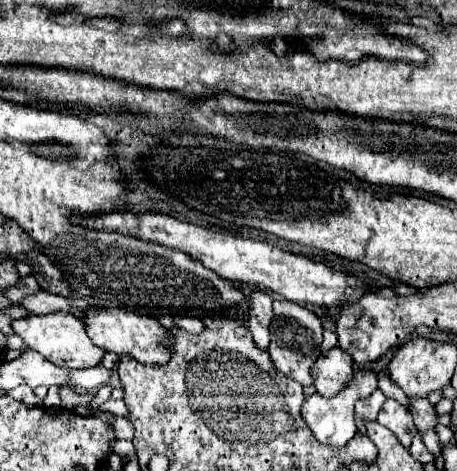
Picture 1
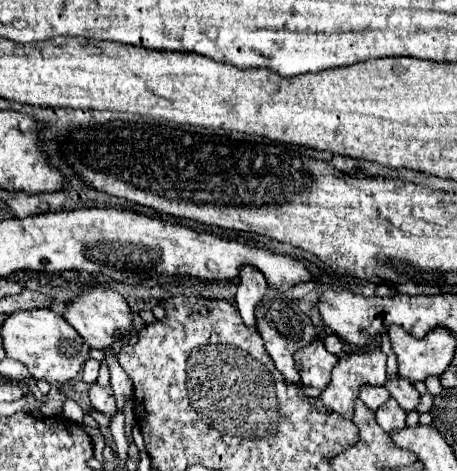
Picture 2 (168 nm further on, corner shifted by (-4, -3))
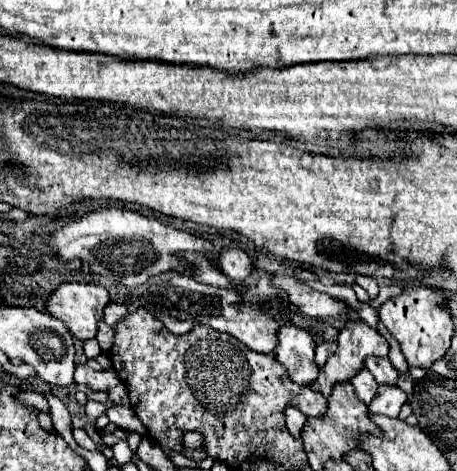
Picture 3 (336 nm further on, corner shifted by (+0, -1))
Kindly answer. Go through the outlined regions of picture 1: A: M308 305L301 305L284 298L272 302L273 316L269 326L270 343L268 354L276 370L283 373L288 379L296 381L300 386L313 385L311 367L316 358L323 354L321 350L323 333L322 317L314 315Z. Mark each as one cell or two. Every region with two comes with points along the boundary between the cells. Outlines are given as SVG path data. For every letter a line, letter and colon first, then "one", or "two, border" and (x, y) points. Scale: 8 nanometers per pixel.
A: one

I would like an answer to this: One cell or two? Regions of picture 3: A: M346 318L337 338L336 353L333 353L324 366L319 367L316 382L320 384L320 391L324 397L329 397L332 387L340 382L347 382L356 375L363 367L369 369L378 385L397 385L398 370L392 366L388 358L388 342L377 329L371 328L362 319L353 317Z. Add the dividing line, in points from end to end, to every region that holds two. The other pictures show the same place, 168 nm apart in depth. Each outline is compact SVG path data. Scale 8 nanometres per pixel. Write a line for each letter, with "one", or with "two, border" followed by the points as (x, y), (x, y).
A: two, border (387, 357), (369, 355), (363, 361), (364, 366)

